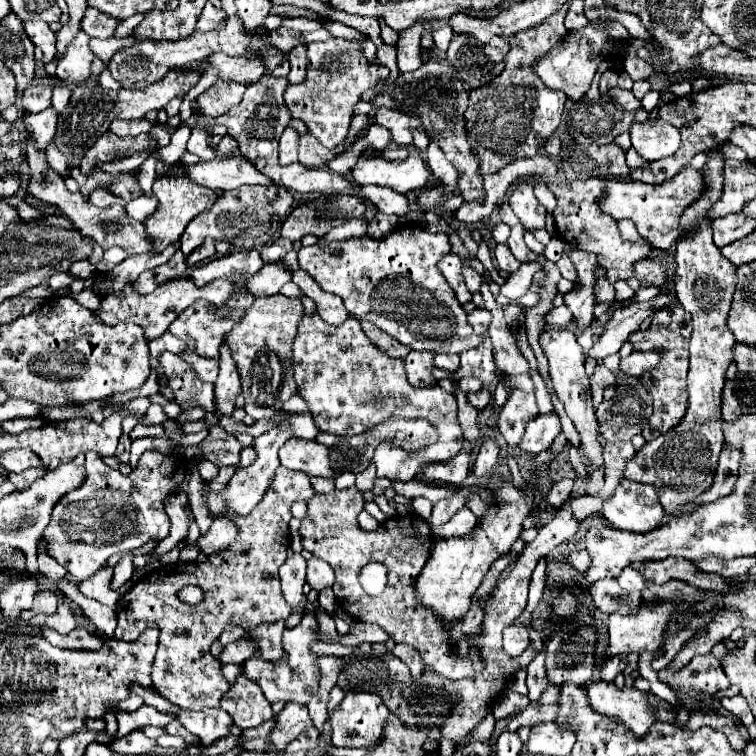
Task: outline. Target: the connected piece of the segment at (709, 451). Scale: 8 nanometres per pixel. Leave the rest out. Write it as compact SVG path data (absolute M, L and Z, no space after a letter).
M711 156L707 160L707 164L703 166L705 168L705 184L709 184L709 192L705 192L705 196L701 200L697 200L697 204L693 208L685 210L685 216L681 218L681 224L683 226L693 224L697 234L693 238L681 240L677 244L677 254L675 254L677 268L675 268L673 284L675 284L679 302L683 304L683 308L687 312L691 312L691 324L693 324L693 334L691 334L691 340L689 340L691 356L689 356L689 376L687 376L689 406L687 406L685 416L681 418L681 422L673 430L665 432L663 436L657 436L651 442L645 442L645 446L635 452L633 460L629 460L625 464L625 478L633 480L633 482L655 486L657 498L659 498L663 510L671 512L671 514L711 486L709 472L713 472L717 468L719 452L723 448L721 390L723 390L723 384L725 384L725 372L727 372L729 364L733 362L733 348L735 348L733 334L729 332L725 320L727 320L731 300L733 300L733 292L735 292L735 286L737 286L737 274L735 274L733 264L729 264L729 260L725 260L725 256L721 256L721 250L713 244L711 220L705 216L705 208L709 208L709 204L713 204L713 200L717 200L717 196L721 196L721 164L723 164L721 156Z

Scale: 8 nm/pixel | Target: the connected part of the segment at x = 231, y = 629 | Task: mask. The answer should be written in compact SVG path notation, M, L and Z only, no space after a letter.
M229 624L229 626L221 632L219 642L221 642L223 646L226 646L229 642L237 642L237 640L241 640L241 638L249 638L249 632L247 632L245 628L241 628L241 626Z

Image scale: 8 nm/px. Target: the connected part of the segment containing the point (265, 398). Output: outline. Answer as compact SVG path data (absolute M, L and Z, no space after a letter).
M281 294L257 298L237 328L225 336L225 344L233 348L233 358L241 376L247 414L251 414L253 408L263 414L273 414L277 412L279 402L297 392L297 384L293 384L293 364L289 364L289 352L301 312L303 306L295 298L285 298Z

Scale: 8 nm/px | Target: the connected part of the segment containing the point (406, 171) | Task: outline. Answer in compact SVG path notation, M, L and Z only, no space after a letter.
M413 150L403 162L389 162L379 152L375 152L371 158L359 158L351 176L359 186L375 184L391 188L399 194L407 194L409 190L421 192L423 188L431 186L427 182L429 166L425 164L419 150Z

